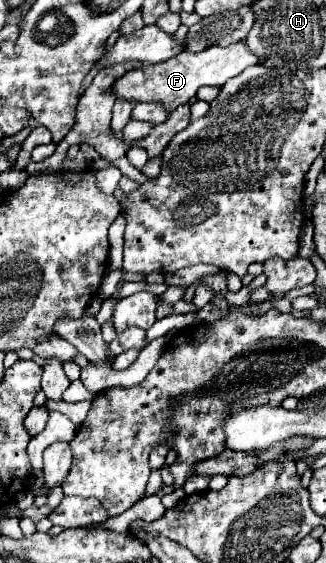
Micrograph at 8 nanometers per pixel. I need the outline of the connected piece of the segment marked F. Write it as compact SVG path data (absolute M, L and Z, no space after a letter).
M245 40L233 42L227 48L219 48L219 46L209 46L201 52L179 52L177 56L157 62L157 64L143 64L137 70L127 72L123 78L119 78L113 84L113 94L117 98L129 98L135 102L161 102L167 112L171 112L171 108L177 108L179 104L189 102L197 90L201 86L217 86L221 88L229 78L241 74L247 66L261 62L261 56L255 56Z

